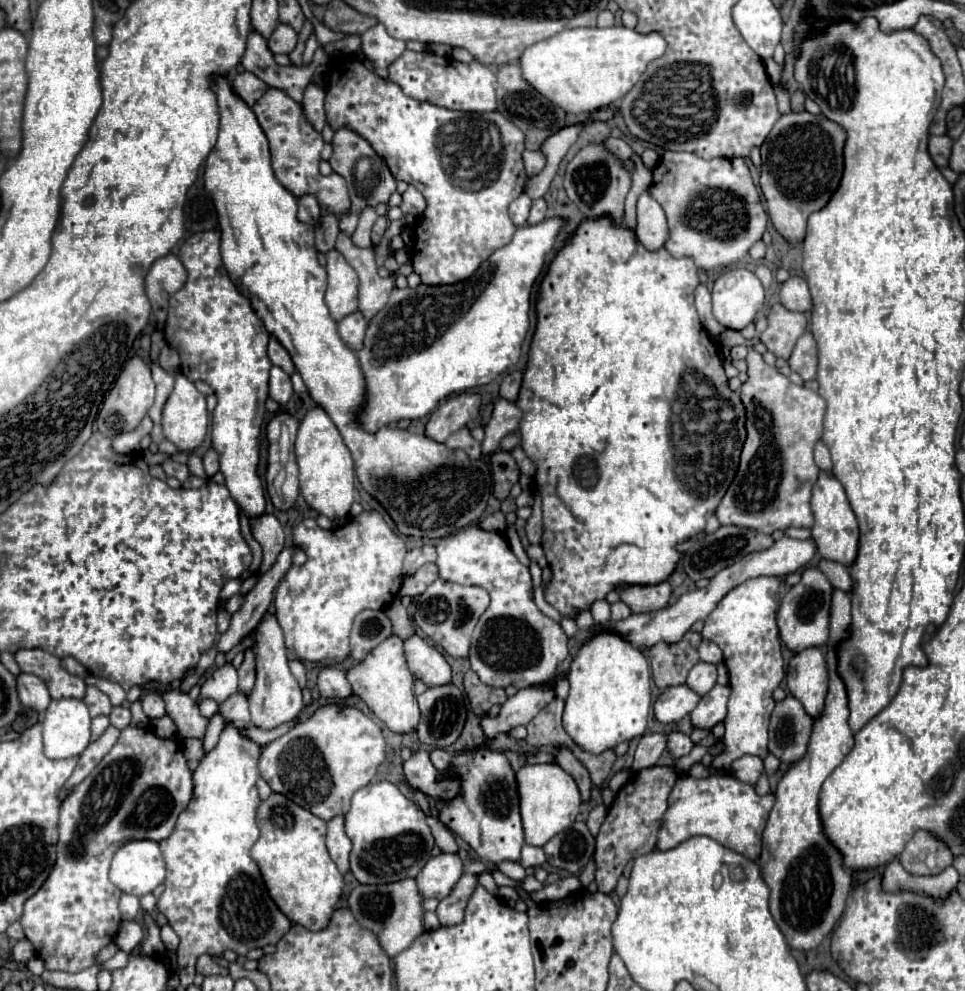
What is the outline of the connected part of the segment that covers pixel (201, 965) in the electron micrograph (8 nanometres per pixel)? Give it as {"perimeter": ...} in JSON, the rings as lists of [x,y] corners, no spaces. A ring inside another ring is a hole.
{"perimeter":[[[200,955],[198,961],[196,961],[196,973],[202,973],[202,975],[214,975],[214,973],[226,975],[228,969],[218,965],[210,955]]]}

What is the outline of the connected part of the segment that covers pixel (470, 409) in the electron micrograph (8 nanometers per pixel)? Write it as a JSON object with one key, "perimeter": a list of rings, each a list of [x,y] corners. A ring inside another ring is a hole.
{"perimeter":[[[460,393],[446,399],[430,417],[426,425],[426,435],[434,441],[444,443],[450,433],[464,427],[468,421],[480,415],[482,397],[478,393]]]}

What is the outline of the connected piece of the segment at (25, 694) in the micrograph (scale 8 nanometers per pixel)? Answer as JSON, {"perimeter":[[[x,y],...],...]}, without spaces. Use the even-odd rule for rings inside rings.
{"perimeter":[[[20,673],[16,677],[16,689],[20,693],[20,701],[24,707],[32,707],[38,713],[46,711],[46,707],[50,705],[50,695],[48,689],[44,685],[44,681],[40,681],[36,675],[28,675],[28,673]]]}

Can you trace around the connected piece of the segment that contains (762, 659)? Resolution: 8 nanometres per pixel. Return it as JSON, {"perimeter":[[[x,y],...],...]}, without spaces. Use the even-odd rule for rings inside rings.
{"perimeter":[[[778,577],[748,579],[742,585],[734,587],[704,619],[702,637],[714,641],[724,651],[724,663],[728,667],[732,689],[728,699],[728,715],[724,719],[724,753],[714,757],[710,773],[728,773],[732,761],[746,753],[758,757],[768,755],[768,721],[776,705],[772,693],[784,679],[784,661],[776,629],[778,589]]]}

